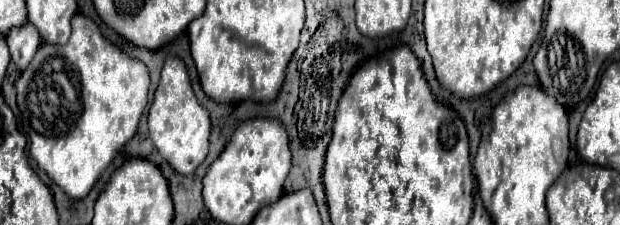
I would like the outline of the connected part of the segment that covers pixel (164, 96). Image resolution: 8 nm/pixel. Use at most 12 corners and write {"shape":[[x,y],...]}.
{"shape":[[166,58],[148,128],[160,156],[192,174],[210,116],[180,58]]}

